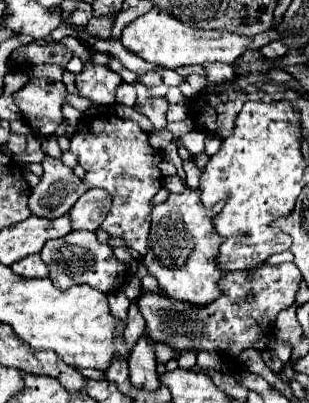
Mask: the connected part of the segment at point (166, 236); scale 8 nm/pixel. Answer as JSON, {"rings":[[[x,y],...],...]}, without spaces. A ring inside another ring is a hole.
{"rings":[[[187,188],[183,194],[169,194],[167,202],[153,208],[151,218],[149,250],[143,258],[147,274],[157,278],[159,286],[175,300],[195,304],[213,302],[219,294],[215,282],[219,282],[219,274],[223,274],[215,266],[215,254],[223,238],[217,238],[219,234],[213,230],[211,214],[201,204],[199,192]]]}

